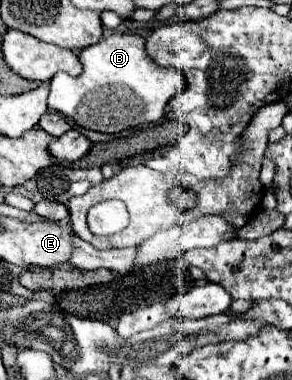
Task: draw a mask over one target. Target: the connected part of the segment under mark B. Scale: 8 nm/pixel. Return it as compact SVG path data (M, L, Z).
M113 33L85 47L79 59L83 63L83 73L79 77L57 73L51 79L49 109L73 119L79 127L101 133L119 133L143 123L157 123L165 115L167 103L187 85L179 69L159 67L147 55L141 35Z

